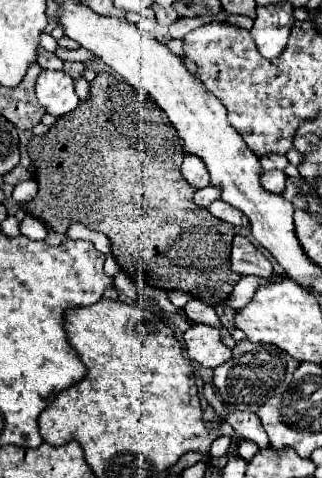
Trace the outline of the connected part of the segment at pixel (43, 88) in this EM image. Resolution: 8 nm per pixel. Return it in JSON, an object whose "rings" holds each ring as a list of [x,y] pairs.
{"rings":[[[43,69],[37,77],[35,93],[47,113],[55,117],[67,115],[79,105],[79,97],[73,89],[73,79],[65,71]]]}

